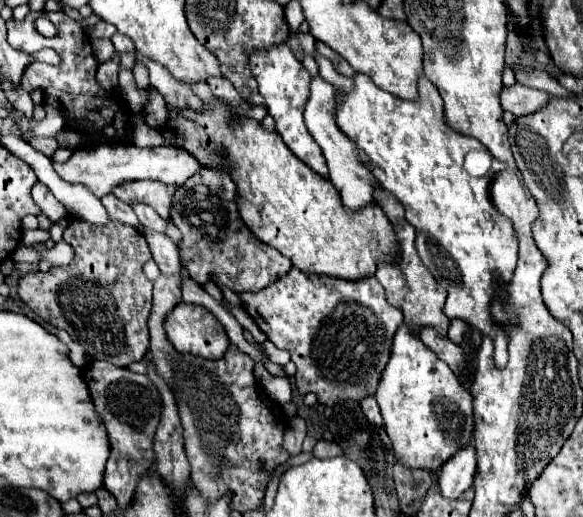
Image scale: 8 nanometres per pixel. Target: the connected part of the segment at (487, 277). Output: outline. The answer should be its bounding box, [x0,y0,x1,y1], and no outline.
[335,74,517,370]

